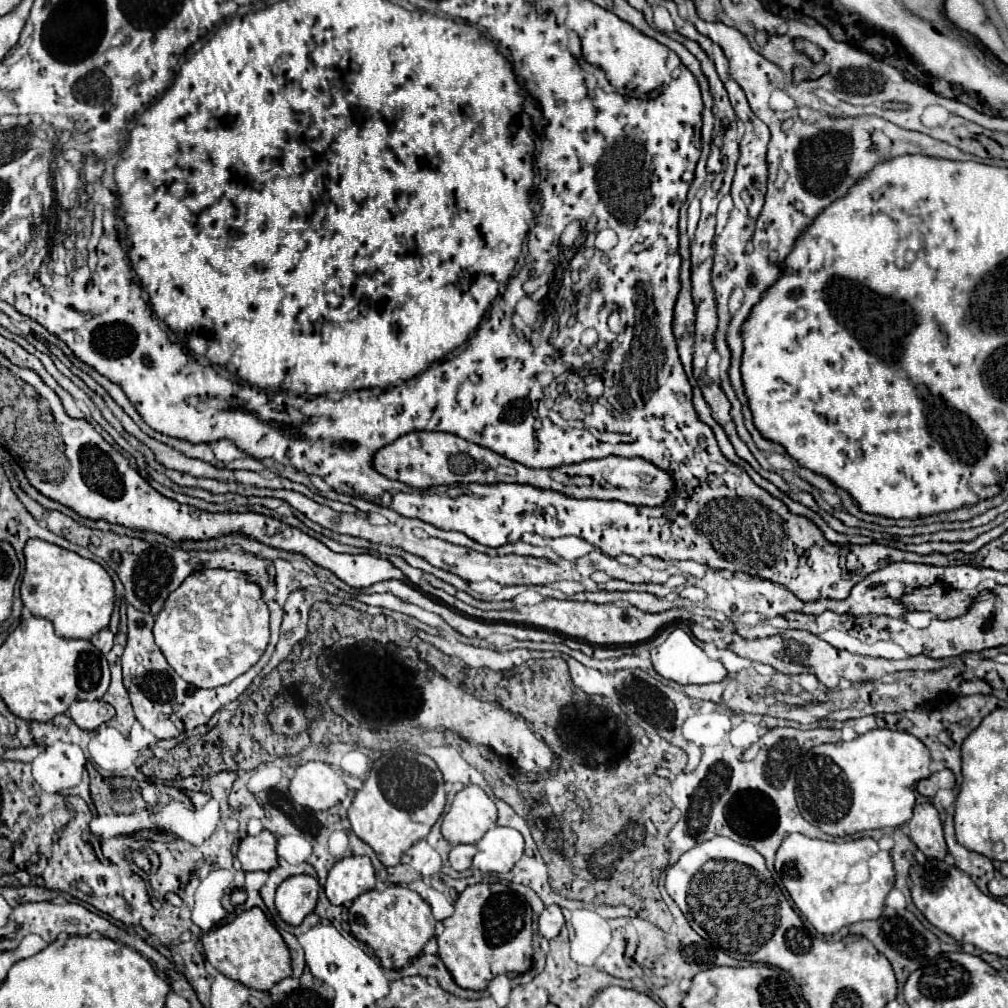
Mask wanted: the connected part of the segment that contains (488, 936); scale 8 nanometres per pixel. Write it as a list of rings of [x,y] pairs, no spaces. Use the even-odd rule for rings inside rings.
[[[505,884],[467,886],[455,902],[455,914],[443,920],[443,926],[443,934],[437,936],[439,958],[461,988],[485,990],[497,974],[515,978],[531,968],[531,906]]]

